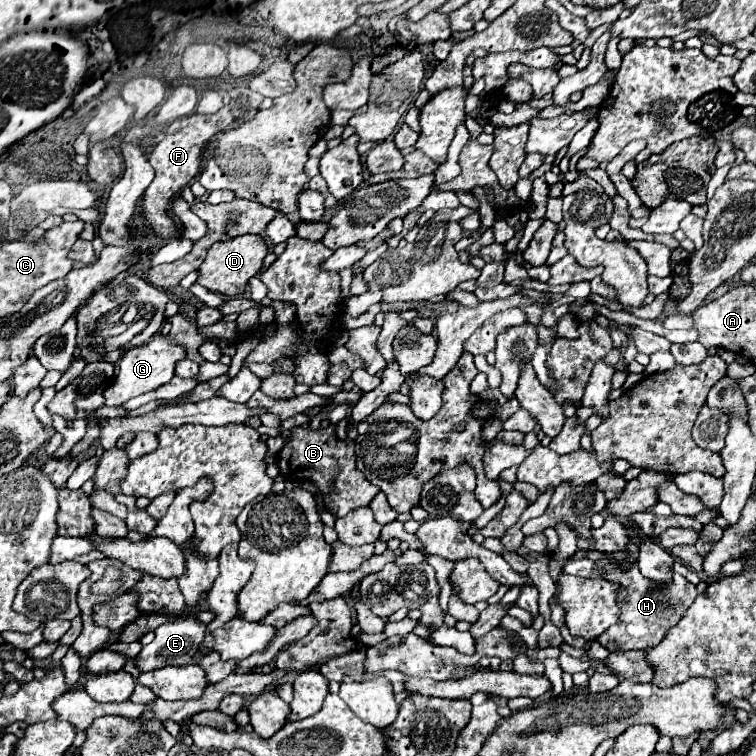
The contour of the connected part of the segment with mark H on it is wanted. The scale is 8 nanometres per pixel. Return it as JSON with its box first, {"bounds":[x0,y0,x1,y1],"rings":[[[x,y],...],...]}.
{"bounds":[597,561,697,651],"rings":[[[633,561],[627,571],[619,567],[613,573],[603,575],[607,581],[613,581],[621,585],[621,597],[617,597],[617,605],[621,609],[617,625],[613,625],[607,633],[603,633],[597,641],[607,651],[627,651],[627,649],[647,649],[657,645],[663,635],[677,625],[677,621],[685,615],[685,609],[695,601],[697,589],[693,583],[689,583],[683,575],[675,573],[673,579],[667,585],[653,585],[647,577],[641,577],[641,571],[637,569],[637,563]]]}

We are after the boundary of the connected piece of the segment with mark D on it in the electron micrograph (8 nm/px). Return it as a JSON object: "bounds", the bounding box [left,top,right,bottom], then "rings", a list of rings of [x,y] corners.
{"bounds":[197,235,269,297],"rings":[[[241,235],[241,237],[229,239],[229,241],[213,243],[207,251],[203,265],[197,269],[197,273],[199,273],[197,283],[203,285],[205,289],[209,289],[213,293],[221,293],[225,297],[241,295],[245,291],[245,285],[249,283],[249,279],[255,277],[259,273],[259,269],[263,267],[263,259],[267,253],[269,253],[269,247],[261,235]]]}

